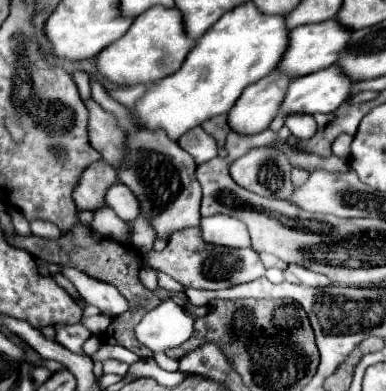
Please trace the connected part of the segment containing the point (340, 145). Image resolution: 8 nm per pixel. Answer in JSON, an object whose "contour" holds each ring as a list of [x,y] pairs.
{"contour":[[[341,134],[341,136],[333,142],[333,146],[331,146],[333,154],[335,154],[335,156],[339,156],[339,158],[349,158],[349,144],[351,144],[351,142],[353,142],[353,138],[351,138],[351,136]]]}

